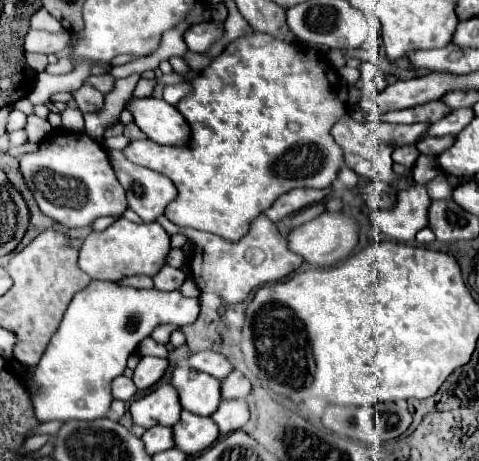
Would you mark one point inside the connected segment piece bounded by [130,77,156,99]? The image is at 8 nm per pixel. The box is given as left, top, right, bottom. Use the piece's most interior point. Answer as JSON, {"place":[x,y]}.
{"place":[144,88]}

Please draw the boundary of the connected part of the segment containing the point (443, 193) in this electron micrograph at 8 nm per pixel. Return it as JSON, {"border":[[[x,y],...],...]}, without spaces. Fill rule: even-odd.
{"border":[[[438,175],[438,177],[428,185],[428,193],[430,193],[430,197],[434,197],[434,199],[450,199],[452,189],[454,189],[454,187],[446,183],[446,177],[444,177],[444,175]]]}

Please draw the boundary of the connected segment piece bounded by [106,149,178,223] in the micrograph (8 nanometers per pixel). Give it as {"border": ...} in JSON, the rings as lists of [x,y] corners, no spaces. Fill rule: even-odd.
{"border":[[[106,149],[106,153],[120,185],[126,191],[128,207],[138,213],[142,221],[154,221],[178,197],[178,189],[166,175],[132,163],[122,151]]]}

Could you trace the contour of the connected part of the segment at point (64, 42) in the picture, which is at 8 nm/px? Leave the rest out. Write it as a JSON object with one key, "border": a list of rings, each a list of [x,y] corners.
{"border":[[[30,29],[24,39],[24,51],[26,53],[58,53],[64,47],[68,47],[68,41],[70,41],[68,33],[52,35],[46,31]]]}

